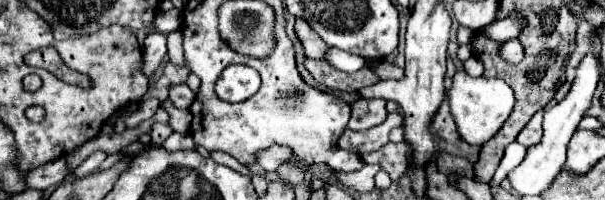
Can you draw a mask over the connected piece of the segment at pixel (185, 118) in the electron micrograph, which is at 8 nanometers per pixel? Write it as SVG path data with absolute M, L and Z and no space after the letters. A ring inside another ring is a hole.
M167 100L163 106L165 106L165 110L167 110L169 116L171 116L169 126L171 126L175 132L187 134L187 132L189 132L189 124L191 124L191 112L189 112L189 110L177 110L169 100Z

